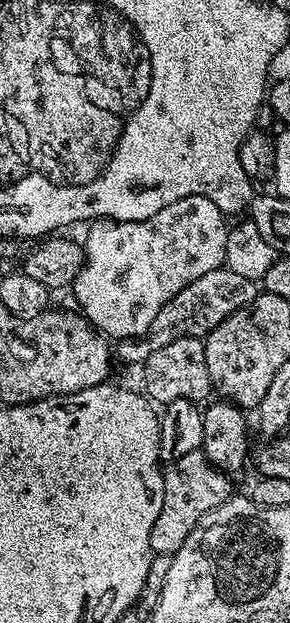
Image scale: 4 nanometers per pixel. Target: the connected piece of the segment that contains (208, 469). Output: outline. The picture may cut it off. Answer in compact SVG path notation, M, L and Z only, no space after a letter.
M202 450L170 461L163 468L161 514L157 514L157 522L153 522L153 534L147 535L150 551L170 557L177 550L187 548L187 539L190 536L192 539L193 533L210 517L211 512L231 499L231 480L232 477L210 461Z

